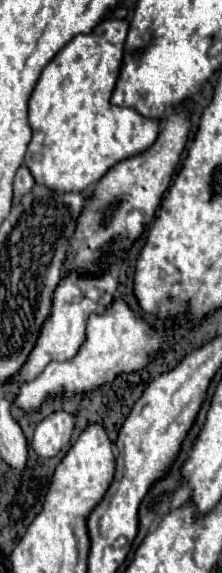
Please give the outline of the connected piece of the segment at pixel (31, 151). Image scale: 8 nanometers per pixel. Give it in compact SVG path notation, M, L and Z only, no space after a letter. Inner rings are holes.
M102 19L92 33L76 35L42 71L40 81L30 95L32 141L24 159L36 183L44 183L54 191L90 191L110 167L126 157L142 153L156 141L160 119L148 119L130 107L116 107L110 103L110 95L124 63L128 27L130 23L126 19Z

